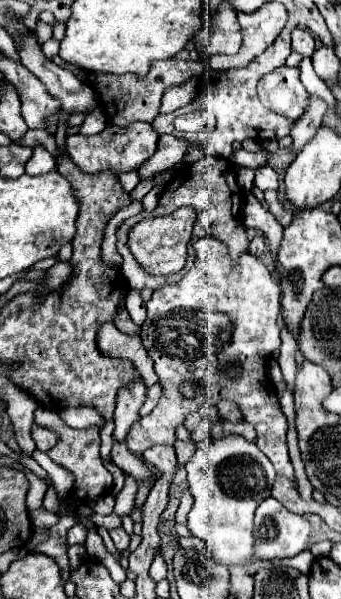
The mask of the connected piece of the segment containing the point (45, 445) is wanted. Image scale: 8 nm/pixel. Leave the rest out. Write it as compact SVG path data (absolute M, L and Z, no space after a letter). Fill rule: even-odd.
M34 424L34 428L32 428L32 438L34 438L36 448L38 448L40 452L48 452L48 450L54 448L54 446L58 444L58 440L60 440L60 436L58 436L54 430L42 428L42 426L38 426L38 424Z

